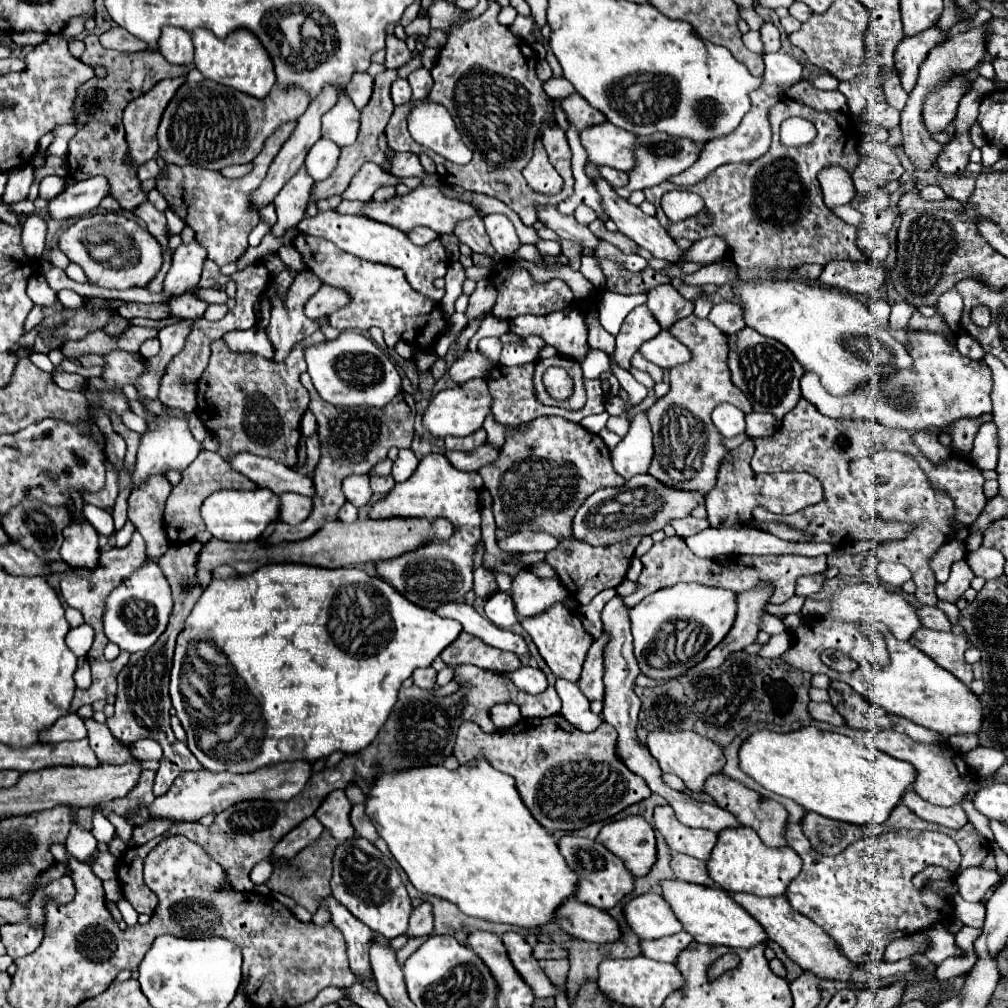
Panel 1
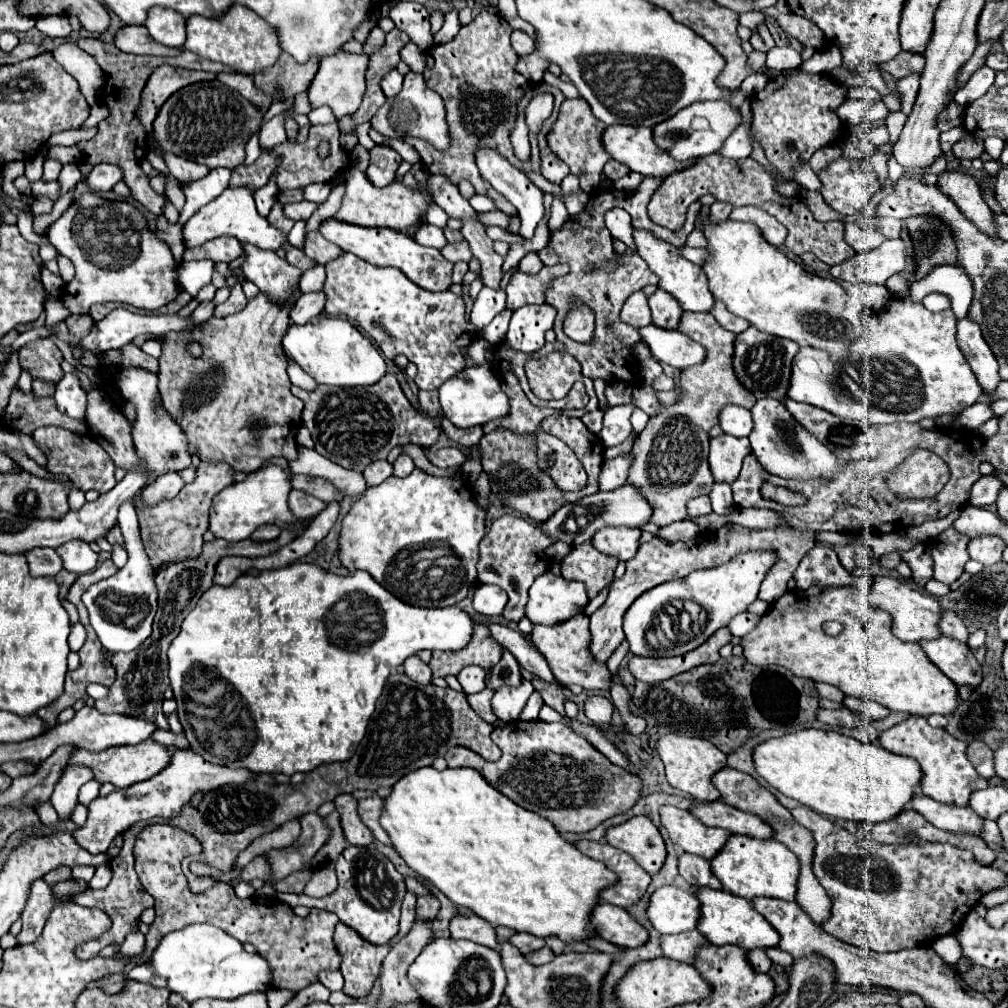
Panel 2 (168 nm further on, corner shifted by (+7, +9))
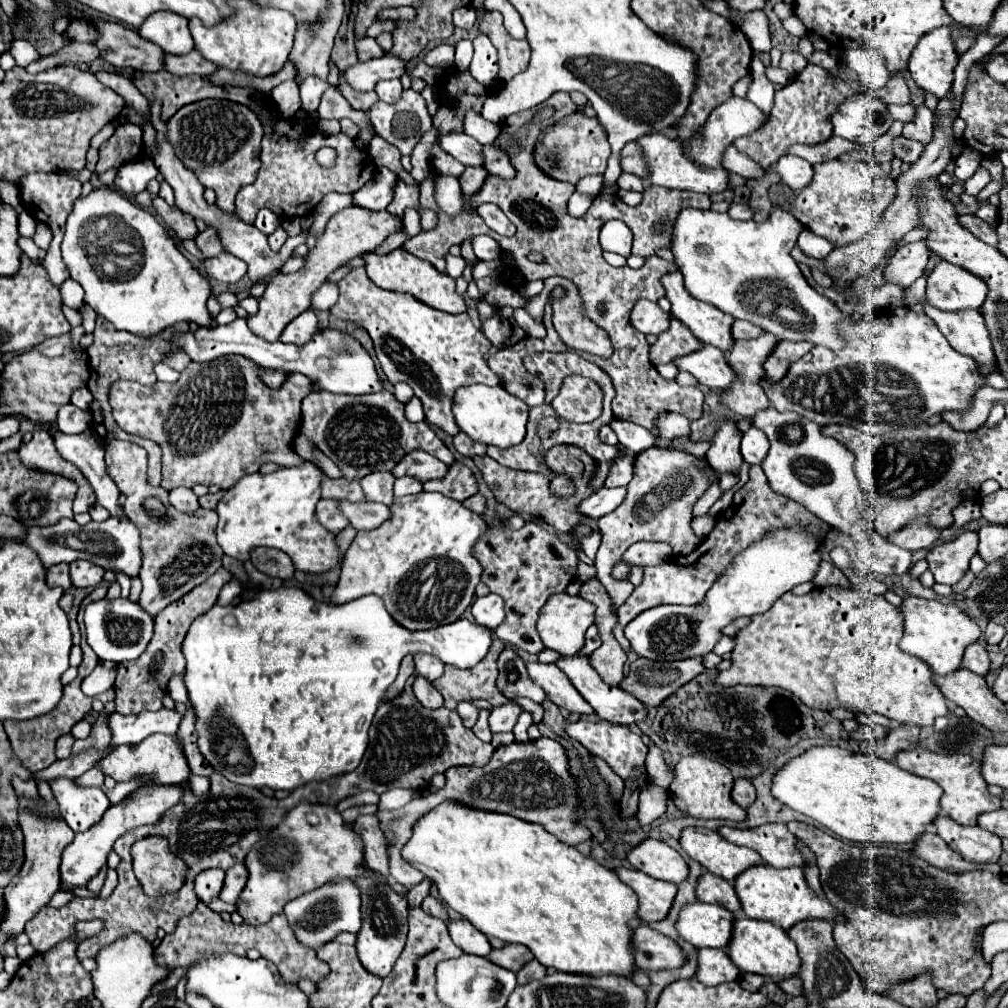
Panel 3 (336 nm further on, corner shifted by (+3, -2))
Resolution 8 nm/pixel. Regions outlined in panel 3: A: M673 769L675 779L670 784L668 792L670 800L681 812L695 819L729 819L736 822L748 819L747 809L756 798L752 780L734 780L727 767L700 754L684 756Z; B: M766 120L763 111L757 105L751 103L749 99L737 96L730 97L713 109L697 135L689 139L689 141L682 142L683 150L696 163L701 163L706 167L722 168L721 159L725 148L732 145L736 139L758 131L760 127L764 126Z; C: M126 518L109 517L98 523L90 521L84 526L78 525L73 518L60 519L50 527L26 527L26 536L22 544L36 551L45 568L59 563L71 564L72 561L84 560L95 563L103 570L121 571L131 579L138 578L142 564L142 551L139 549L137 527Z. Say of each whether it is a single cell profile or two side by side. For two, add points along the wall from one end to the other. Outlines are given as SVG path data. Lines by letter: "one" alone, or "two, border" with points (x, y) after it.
A: two, border (734, 780), (730, 792), (731, 797), (746, 810)
B: one
C: one

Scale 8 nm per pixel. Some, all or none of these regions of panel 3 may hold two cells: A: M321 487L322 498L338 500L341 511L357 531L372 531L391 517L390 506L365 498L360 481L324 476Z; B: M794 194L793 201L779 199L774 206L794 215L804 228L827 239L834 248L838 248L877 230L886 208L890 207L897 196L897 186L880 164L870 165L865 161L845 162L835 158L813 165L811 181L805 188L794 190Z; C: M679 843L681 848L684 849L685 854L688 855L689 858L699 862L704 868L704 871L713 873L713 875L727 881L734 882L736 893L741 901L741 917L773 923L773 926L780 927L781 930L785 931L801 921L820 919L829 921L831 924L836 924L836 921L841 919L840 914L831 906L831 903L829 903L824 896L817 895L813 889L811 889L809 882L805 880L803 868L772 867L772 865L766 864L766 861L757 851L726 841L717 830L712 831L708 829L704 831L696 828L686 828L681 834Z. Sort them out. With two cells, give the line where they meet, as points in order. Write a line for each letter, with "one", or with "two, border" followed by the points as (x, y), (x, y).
A: two, border (368, 500), (354, 502), (349, 500), (338, 501)
B: one
C: two, border (765, 864), (750, 866), (734, 881)

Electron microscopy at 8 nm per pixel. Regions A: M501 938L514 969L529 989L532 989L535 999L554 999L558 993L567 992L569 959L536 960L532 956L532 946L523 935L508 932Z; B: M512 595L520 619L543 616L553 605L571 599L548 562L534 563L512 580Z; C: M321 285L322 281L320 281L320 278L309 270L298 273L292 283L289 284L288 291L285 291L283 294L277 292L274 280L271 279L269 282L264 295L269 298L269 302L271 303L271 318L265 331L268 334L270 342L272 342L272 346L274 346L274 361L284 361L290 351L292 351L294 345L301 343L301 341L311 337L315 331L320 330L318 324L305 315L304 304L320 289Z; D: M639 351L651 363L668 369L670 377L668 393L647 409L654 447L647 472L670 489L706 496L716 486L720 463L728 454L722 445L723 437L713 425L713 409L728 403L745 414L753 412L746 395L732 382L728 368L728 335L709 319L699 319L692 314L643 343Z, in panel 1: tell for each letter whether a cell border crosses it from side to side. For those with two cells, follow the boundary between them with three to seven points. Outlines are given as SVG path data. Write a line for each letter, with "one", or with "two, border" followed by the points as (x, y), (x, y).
A: two, border (539, 960), (538, 963), (541, 970), (554, 983), (562, 984), (565, 982)
B: two, border (528, 569), (540, 577), (556, 576)
C: one
D: two, border (668, 330), (687, 347), (692, 356), (687, 363), (682, 363), (669, 370)

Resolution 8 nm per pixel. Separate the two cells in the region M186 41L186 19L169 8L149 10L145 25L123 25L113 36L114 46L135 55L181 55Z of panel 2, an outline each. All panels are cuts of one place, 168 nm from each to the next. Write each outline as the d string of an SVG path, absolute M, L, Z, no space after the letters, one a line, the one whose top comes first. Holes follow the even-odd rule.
M154 7L149 10L144 26L159 44L168 48L184 48L186 19L175 10Z
M123 25L113 36L114 46L135 55L173 57L181 55L184 48L168 48L159 44L144 25Z

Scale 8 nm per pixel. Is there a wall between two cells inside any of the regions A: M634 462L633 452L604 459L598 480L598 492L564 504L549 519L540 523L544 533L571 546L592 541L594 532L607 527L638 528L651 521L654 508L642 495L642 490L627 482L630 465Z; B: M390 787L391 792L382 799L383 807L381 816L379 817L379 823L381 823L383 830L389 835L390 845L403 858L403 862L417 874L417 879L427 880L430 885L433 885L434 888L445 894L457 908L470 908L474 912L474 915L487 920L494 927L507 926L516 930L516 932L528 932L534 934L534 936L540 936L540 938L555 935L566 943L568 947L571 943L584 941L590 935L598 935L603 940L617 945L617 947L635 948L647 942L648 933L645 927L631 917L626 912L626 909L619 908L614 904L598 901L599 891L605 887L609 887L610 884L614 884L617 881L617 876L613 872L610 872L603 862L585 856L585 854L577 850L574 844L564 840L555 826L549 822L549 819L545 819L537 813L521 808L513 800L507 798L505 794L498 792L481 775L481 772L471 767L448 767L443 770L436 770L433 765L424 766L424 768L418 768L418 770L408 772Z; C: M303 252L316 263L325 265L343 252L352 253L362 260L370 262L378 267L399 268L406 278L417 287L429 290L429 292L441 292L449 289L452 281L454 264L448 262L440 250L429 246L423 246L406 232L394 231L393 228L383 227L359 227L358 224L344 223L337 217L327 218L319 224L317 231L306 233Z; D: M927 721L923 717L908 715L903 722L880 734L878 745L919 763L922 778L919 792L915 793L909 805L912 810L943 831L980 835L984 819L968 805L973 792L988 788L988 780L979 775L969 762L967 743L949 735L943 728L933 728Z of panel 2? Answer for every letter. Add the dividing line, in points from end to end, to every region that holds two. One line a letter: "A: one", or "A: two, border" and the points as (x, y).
A: two, border (627, 482), (611, 490), (598, 489)
B: two, border (598, 901), (589, 914), (590, 923), (596, 934)
C: two, border (318, 230), (324, 237), (332, 241), (343, 251)
D: two, border (919, 792), (943, 803), (960, 806), (967, 805)

